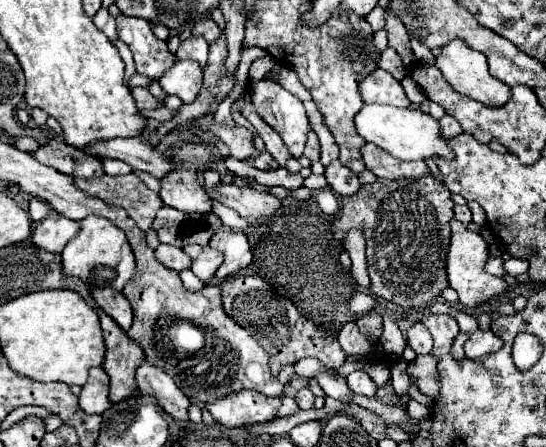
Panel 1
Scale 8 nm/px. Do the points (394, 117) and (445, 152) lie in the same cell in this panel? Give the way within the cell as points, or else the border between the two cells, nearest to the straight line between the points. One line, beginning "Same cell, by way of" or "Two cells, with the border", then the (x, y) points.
Same cell, by way of (419, 137)

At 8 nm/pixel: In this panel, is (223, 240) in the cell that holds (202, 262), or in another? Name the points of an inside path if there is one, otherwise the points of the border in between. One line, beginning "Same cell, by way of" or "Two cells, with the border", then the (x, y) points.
Two cells, with the border (209, 245), (211, 246), (211, 248), (216, 248), (224, 256), (224, 262), (223, 264), (221, 264), (219, 270), (217, 270), (216, 276)

